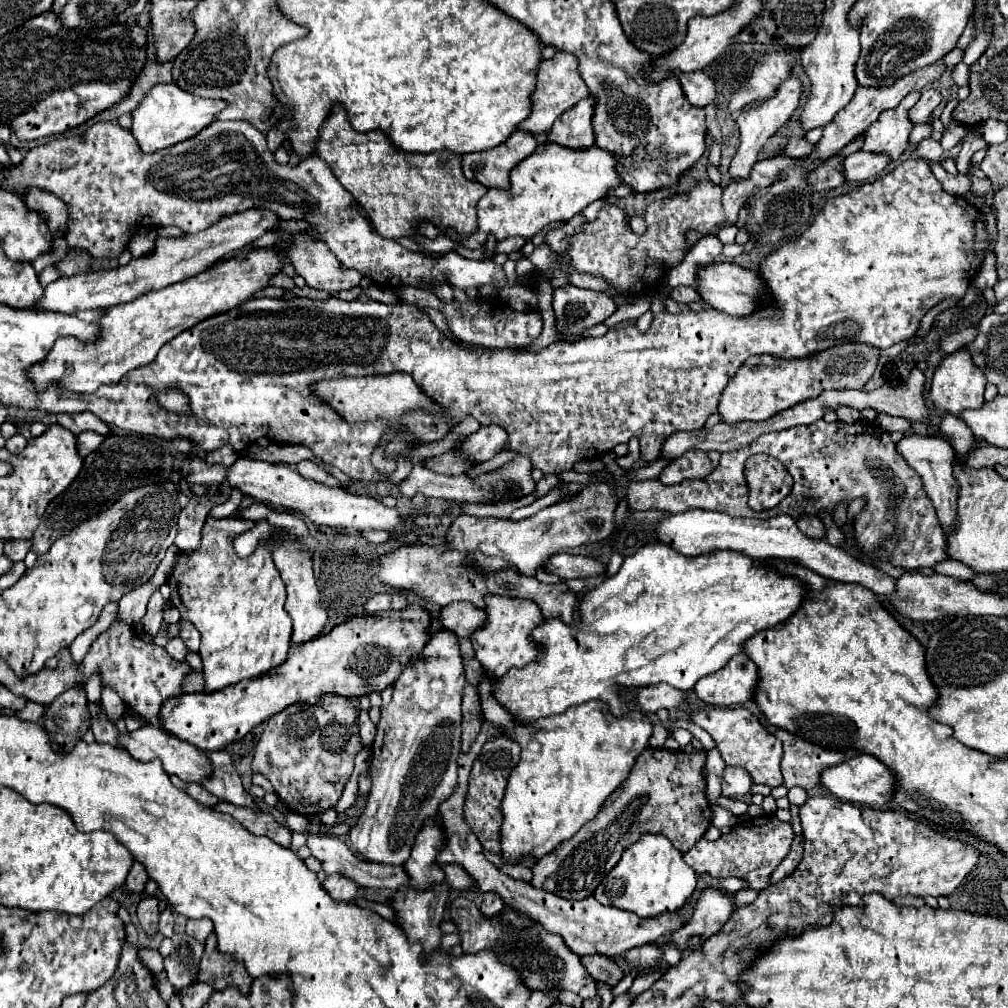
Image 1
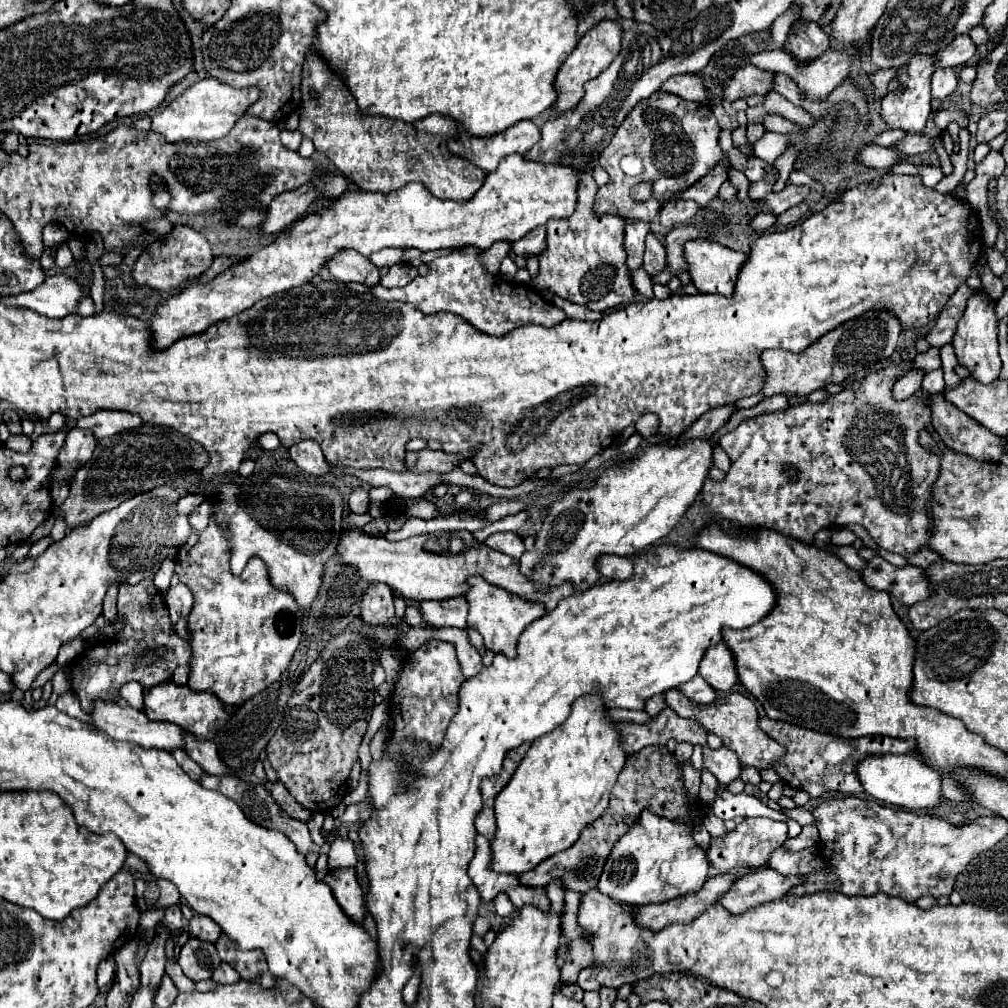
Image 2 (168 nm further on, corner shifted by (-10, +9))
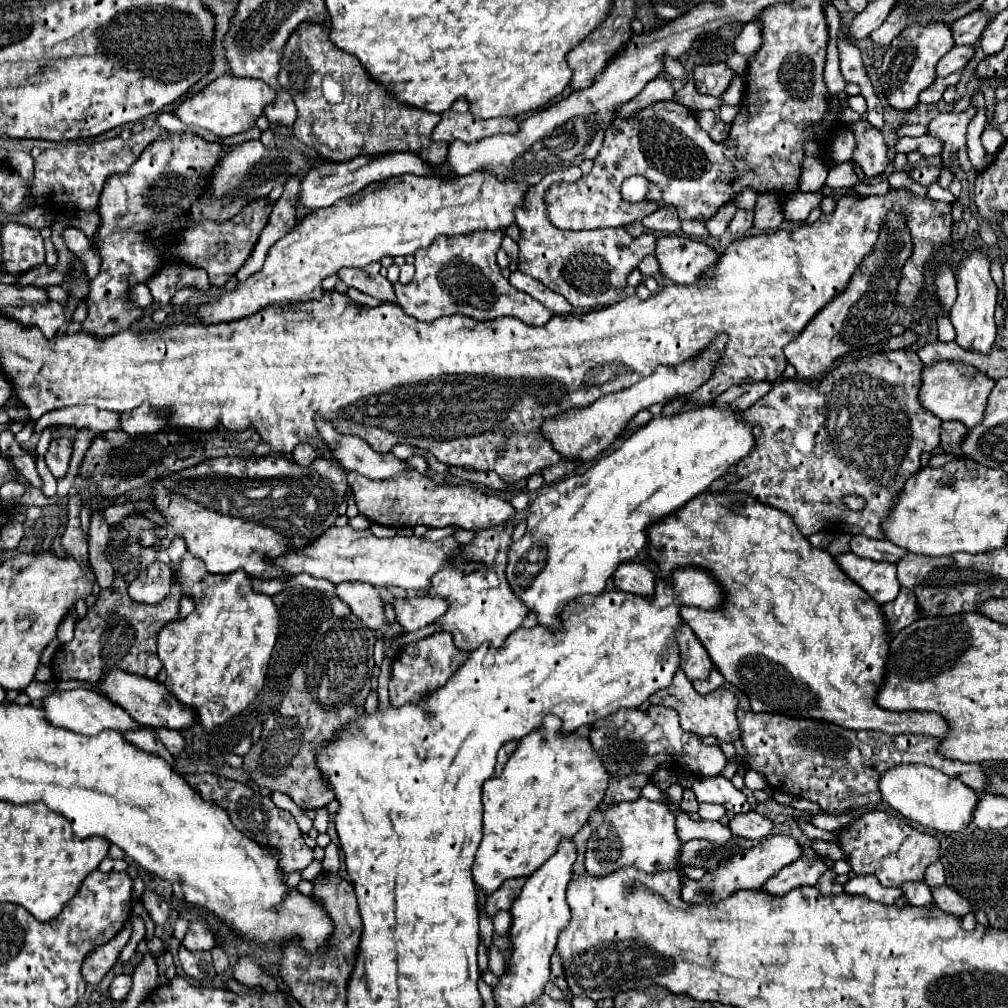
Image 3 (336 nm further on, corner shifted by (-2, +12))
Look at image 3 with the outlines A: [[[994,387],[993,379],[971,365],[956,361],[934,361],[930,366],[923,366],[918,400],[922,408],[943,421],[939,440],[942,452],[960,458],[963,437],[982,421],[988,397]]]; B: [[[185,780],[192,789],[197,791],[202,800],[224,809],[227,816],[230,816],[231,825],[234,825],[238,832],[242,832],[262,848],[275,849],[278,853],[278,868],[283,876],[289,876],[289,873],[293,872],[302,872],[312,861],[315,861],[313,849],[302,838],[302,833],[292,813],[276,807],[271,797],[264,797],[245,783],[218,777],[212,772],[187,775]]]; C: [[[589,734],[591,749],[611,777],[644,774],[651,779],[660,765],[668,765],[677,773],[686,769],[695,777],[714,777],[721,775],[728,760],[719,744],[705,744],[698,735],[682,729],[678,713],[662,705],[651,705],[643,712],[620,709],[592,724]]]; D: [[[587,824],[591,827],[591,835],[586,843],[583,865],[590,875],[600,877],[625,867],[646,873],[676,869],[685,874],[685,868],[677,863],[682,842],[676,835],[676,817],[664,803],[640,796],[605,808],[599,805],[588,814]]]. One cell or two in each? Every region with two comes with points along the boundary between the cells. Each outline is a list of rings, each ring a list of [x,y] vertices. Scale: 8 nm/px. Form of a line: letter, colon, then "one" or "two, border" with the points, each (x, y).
A: two, border (943, 422), (945, 420), (958, 420), (968, 429)
B: one
C: one
D: one

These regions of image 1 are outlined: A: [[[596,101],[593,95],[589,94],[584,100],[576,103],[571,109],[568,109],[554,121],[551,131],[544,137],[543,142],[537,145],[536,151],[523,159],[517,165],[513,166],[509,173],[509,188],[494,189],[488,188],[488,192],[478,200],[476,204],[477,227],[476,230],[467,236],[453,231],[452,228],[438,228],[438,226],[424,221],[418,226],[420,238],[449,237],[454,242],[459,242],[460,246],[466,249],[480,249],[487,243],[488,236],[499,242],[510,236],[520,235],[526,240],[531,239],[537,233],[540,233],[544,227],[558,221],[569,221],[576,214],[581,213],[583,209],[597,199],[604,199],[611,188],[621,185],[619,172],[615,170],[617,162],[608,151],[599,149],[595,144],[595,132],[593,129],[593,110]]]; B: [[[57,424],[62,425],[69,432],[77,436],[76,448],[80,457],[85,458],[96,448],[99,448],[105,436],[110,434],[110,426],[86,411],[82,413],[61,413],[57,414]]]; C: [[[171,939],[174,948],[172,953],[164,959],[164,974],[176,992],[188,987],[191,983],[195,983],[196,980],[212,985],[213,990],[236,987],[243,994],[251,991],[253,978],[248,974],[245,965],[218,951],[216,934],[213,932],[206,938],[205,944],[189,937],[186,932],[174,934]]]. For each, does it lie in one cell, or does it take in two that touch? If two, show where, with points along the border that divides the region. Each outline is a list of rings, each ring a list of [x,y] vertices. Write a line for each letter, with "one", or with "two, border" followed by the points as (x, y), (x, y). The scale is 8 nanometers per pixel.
A: two, border (543, 142), (575, 149), (587, 148), (594, 144)
B: two, border (77, 436), (84, 430), (91, 430), (104, 436)
C: two, border (205, 944), (199, 960), (199, 971), (196, 974), (197, 979)

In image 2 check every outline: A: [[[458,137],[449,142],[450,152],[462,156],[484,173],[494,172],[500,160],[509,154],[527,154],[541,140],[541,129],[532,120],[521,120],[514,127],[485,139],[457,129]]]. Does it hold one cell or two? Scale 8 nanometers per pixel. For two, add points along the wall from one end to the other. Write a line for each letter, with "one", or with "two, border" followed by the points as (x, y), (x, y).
A: one

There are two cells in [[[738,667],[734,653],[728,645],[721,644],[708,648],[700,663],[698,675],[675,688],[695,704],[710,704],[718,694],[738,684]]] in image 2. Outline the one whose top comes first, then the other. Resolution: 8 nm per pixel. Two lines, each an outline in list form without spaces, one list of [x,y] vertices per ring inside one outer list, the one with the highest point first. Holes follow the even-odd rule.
[[[721,644],[708,648],[700,663],[698,675],[706,681],[717,694],[728,691],[739,683],[737,660],[728,645]]]
[[[700,675],[694,676],[675,688],[695,704],[710,704],[718,695]]]

